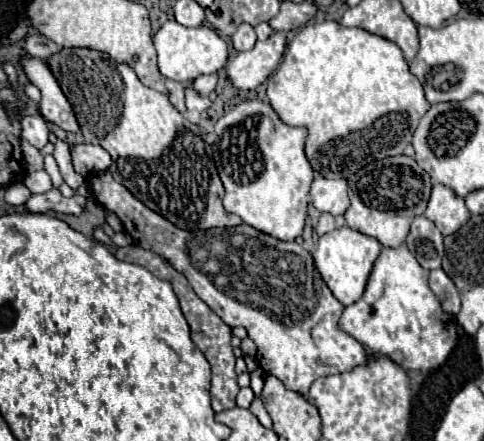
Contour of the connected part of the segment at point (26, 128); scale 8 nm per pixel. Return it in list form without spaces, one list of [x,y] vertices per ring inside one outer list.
[[[21,115],[21,137],[27,139],[31,145],[35,145],[37,149],[43,149],[47,145],[47,137],[49,137],[49,129],[43,121],[43,117],[39,115]]]

